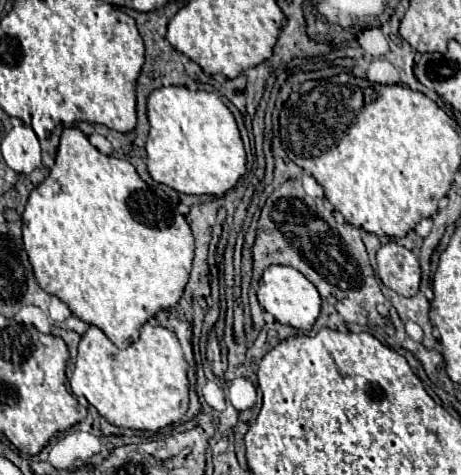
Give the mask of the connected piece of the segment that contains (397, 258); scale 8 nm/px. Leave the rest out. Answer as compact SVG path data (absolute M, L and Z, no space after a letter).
M389 241L377 251L377 273L385 287L403 297L411 297L419 291L421 269L419 259L403 245Z

